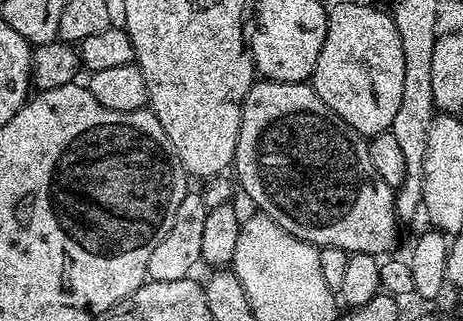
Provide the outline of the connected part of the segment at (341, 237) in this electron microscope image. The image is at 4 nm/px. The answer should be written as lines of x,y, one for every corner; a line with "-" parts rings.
255,82
242,103
240,133
232,171
238,174
237,186
255,203
257,210
276,225
288,229
296,237
315,247
335,247
355,255
385,256
398,239
400,220
394,211
395,188
389,187
372,166
368,157
368,143
314,91
309,82

